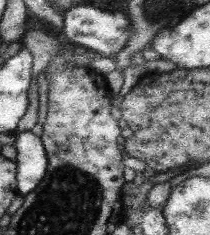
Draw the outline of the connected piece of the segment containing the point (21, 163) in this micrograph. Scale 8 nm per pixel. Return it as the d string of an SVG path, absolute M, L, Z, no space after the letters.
M32 131L18 132L16 136L20 194L27 196L34 194L35 190L46 180L50 171L50 156L42 136L39 137Z

